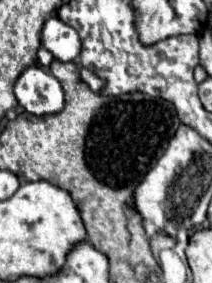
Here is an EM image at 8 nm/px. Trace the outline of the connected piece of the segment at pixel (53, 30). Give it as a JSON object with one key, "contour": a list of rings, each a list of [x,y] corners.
{"contour":[[[52,17],[44,23],[42,47],[46,47],[58,61],[74,61],[80,55],[80,37],[70,25]]]}

